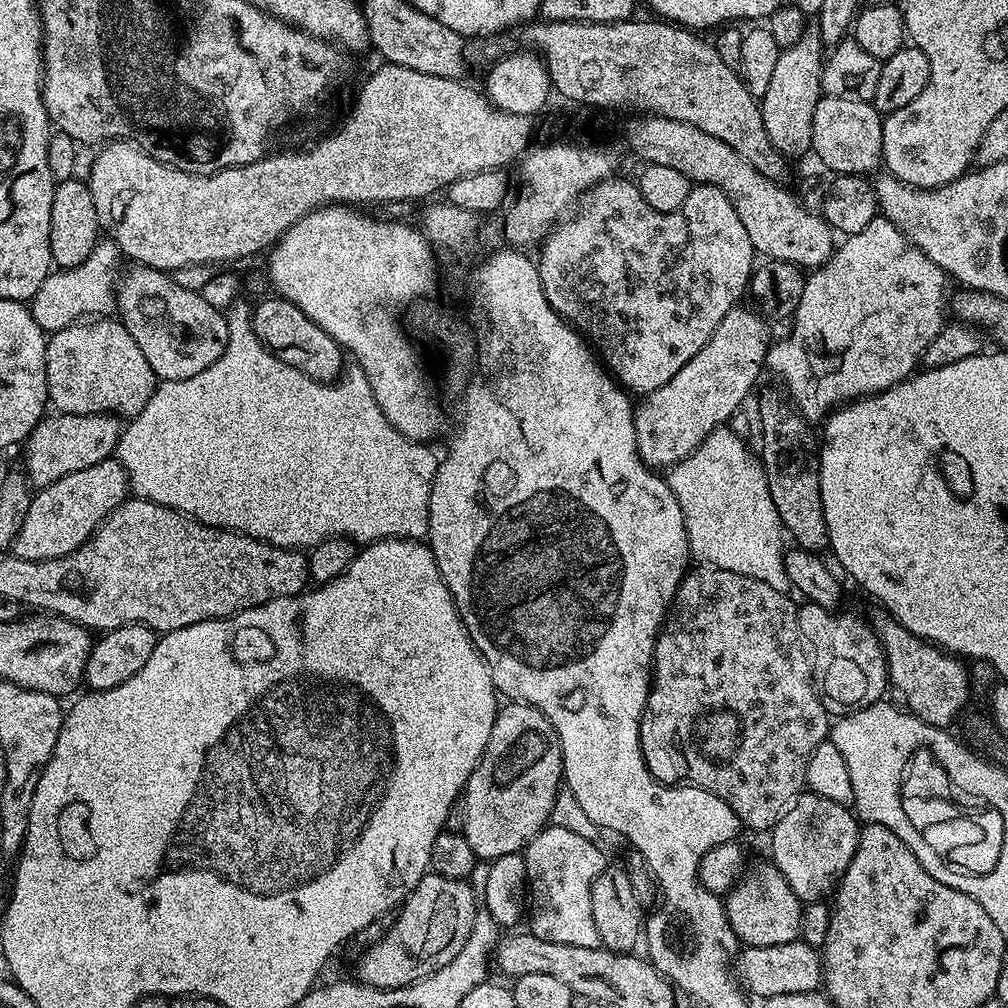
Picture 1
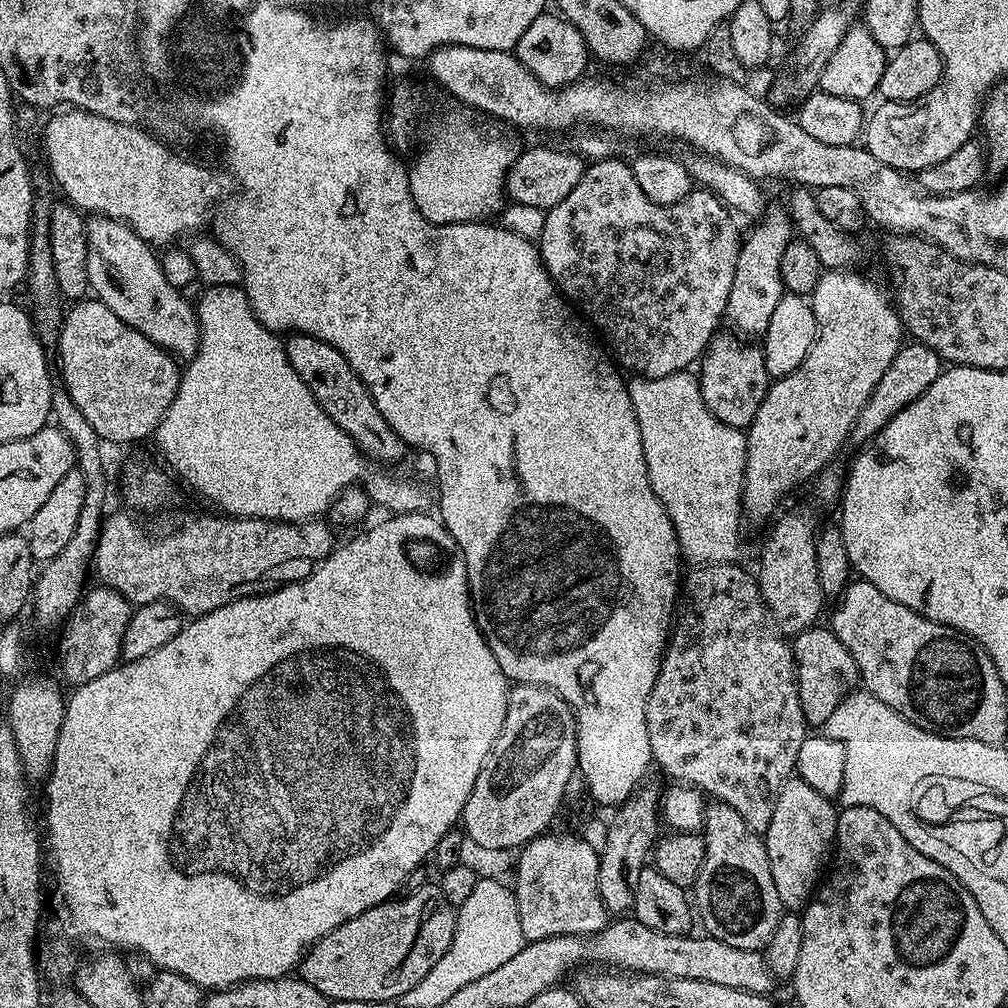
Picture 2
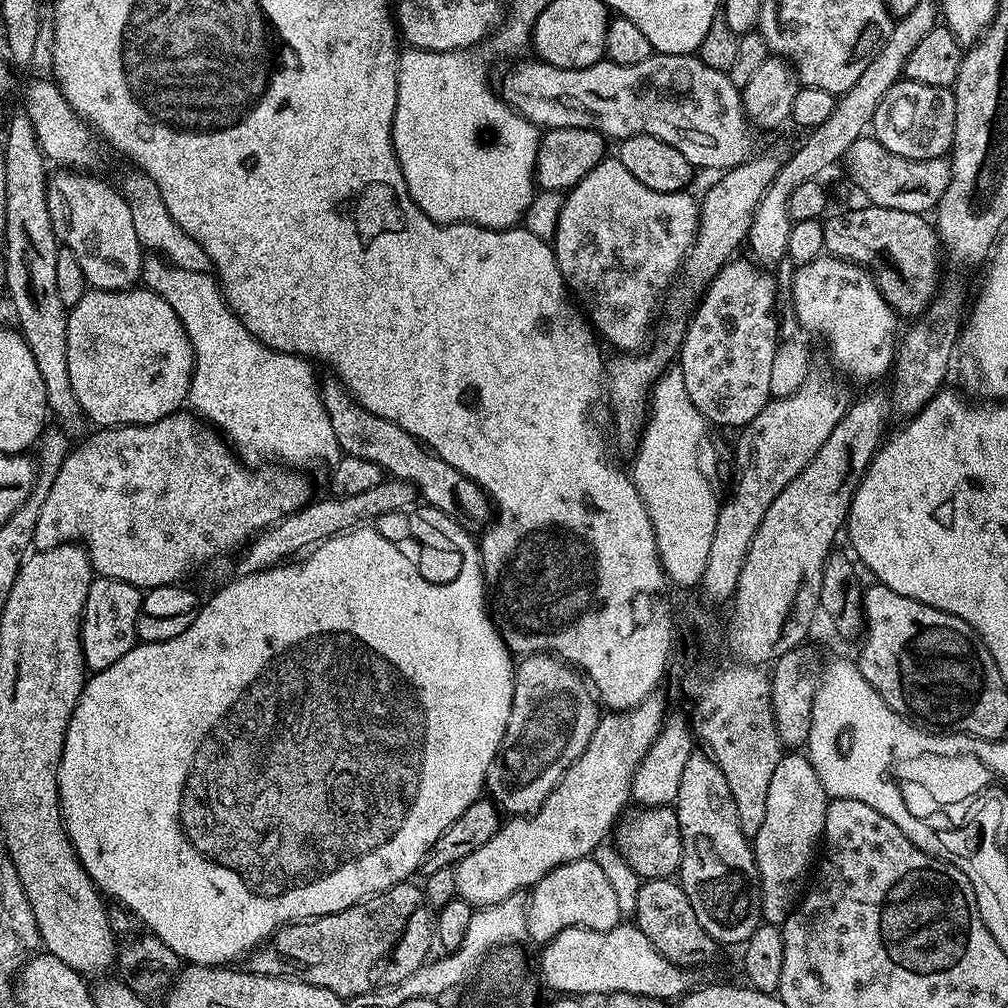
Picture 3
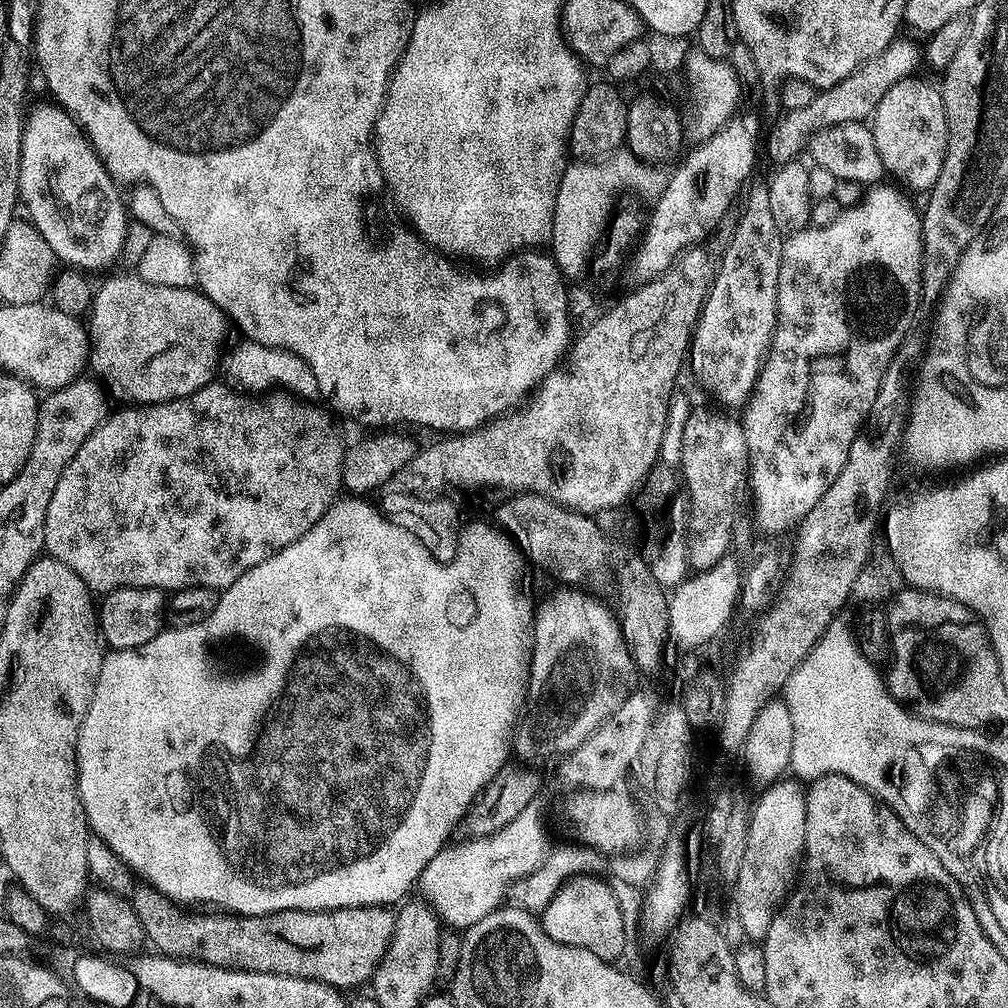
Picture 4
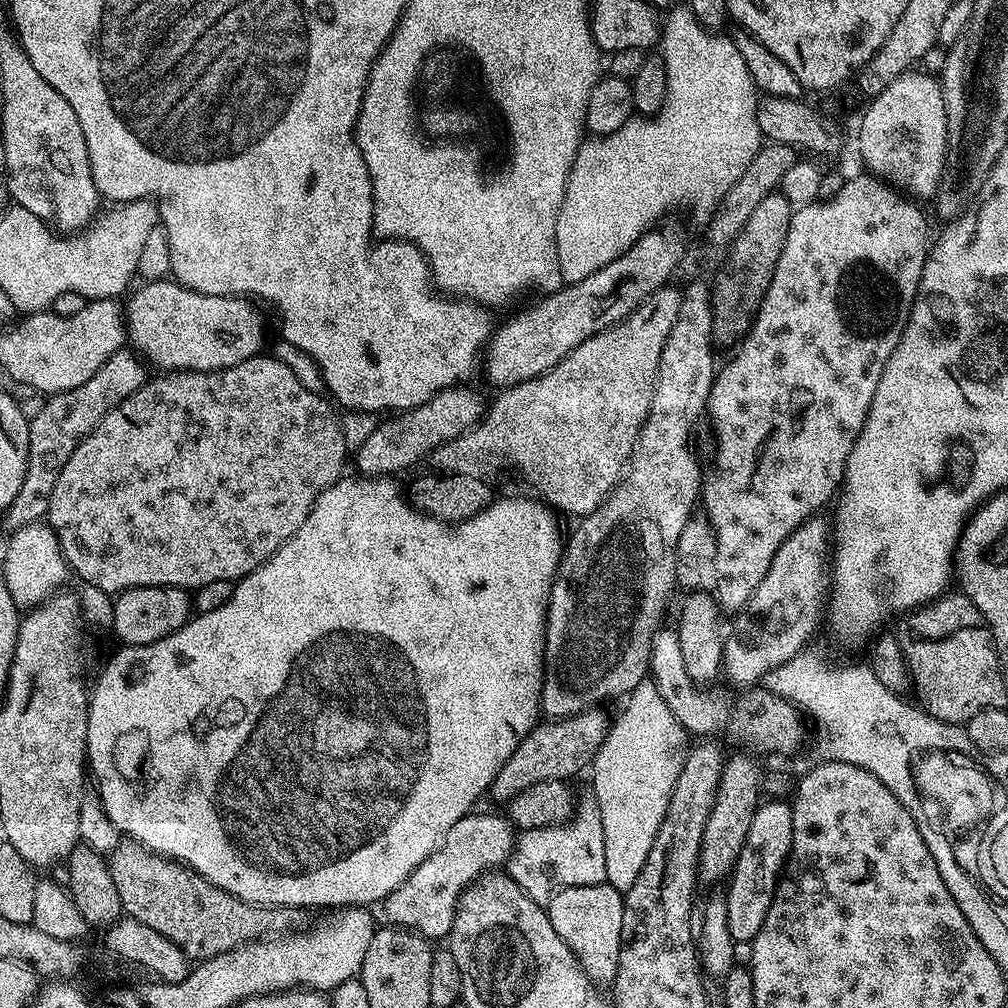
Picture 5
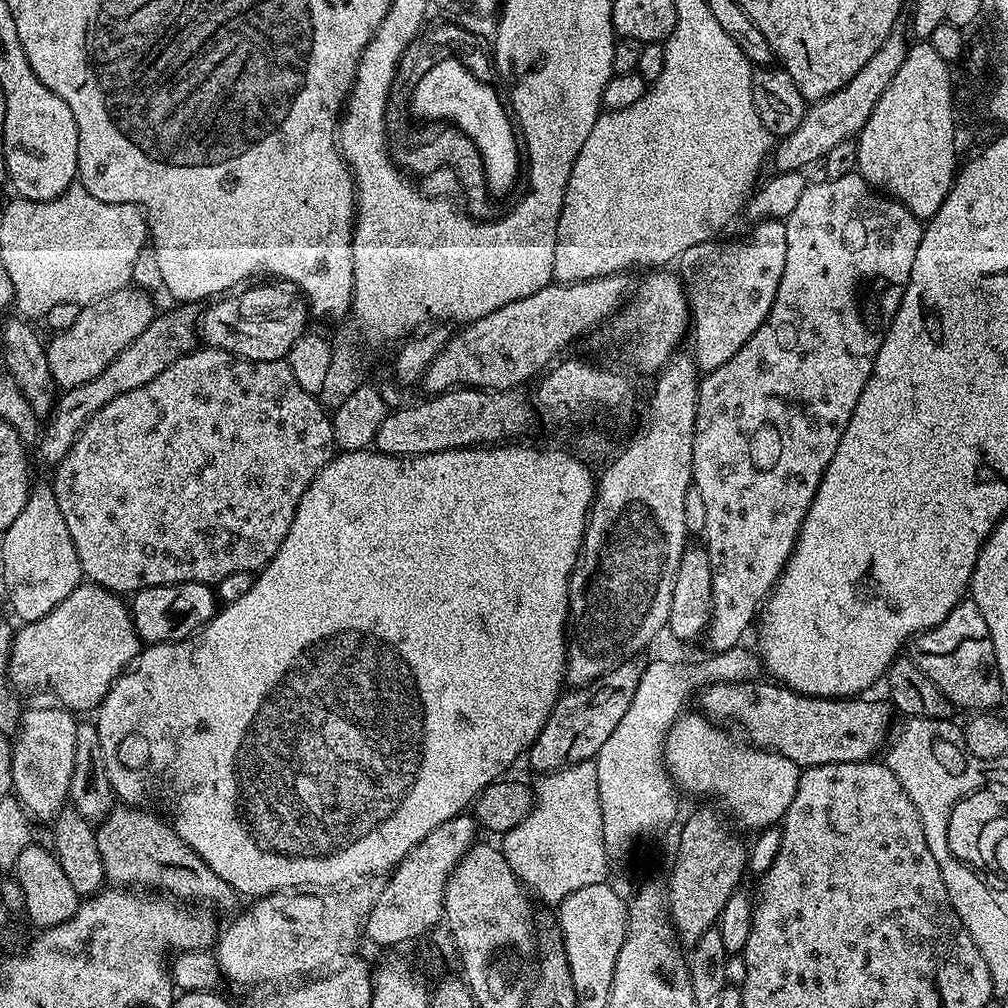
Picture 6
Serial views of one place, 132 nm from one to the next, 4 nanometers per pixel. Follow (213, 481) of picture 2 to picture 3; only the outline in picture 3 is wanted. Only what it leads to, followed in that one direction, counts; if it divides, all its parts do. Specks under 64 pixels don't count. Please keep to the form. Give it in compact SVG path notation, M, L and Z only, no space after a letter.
M148 254L144 257L142 284L170 302L192 343L196 361L187 407L223 433L241 457L257 456L264 460L260 462L300 466L296 464L332 462L341 455L320 397L318 376L312 373L313 365L303 356L279 352L255 340L224 301L220 282L211 271L180 269L160 254Z

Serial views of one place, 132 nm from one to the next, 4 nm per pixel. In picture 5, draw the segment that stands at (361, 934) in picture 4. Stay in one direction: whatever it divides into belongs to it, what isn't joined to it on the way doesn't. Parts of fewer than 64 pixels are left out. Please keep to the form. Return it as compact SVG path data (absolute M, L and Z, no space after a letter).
M121 842L110 853L110 878L118 889L121 909L142 926L158 930L192 962L203 962L234 951L238 947L263 941L267 932L276 932L291 922L293 909L283 906L248 904L202 878L193 868L185 868L135 842Z

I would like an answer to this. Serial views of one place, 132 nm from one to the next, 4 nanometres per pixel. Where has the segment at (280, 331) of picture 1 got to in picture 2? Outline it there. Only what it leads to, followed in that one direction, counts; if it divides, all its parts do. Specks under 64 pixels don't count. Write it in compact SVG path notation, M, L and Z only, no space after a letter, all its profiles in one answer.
M293 332L283 341L286 350L286 358L290 366L306 382L310 394L326 410L328 417L332 419L350 438L360 447L369 461L375 462L380 466L396 466L396 463L403 458L406 453L404 439L382 418L378 406L374 406L370 390L362 382L362 378L342 358L342 354L330 342L322 342L305 332Z

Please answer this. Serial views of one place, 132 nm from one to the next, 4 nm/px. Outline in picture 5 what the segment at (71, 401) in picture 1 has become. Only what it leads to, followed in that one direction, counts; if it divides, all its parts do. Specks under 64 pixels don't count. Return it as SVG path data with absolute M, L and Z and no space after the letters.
M172 278L144 282L139 286L141 288L136 293L133 291L127 297L126 336L133 344L131 347L149 365L152 363L160 368L156 370L168 374L221 372L223 368L238 366L261 351L264 324L247 299L207 296L185 288Z

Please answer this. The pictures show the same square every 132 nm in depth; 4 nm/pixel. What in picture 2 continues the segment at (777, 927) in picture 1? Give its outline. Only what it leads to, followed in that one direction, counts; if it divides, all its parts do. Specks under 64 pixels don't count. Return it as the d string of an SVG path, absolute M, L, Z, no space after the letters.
M712 802L704 810L702 835L704 857L702 858L702 870L698 870L698 878L694 885L694 908L698 913L699 923L700 920L704 923L703 931L715 940L726 942L730 946L738 946L742 950L755 952L763 949L780 925L782 909L778 890L774 887L770 858L766 854L766 846L761 833L750 830L750 826L742 822L742 814L738 814L734 806Z

